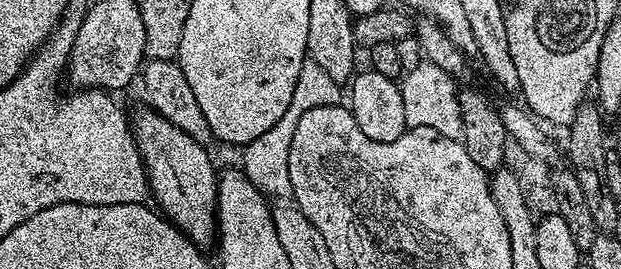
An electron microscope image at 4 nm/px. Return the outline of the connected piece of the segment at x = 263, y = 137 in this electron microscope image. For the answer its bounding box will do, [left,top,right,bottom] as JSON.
[239,58,343,202]

